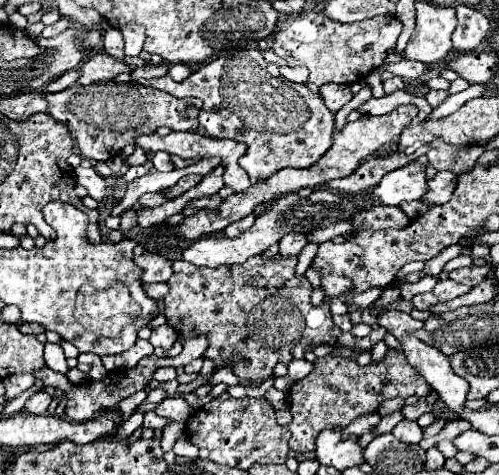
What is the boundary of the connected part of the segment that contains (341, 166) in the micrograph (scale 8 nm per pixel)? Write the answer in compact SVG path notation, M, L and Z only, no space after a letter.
M399 105L395 111L391 111L387 115L363 115L355 123L347 123L335 135L335 143L331 145L331 149L323 155L323 159L317 165L313 165L309 169L281 169L273 177L269 177L267 181L253 183L249 189L227 197L221 203L219 213L199 211L197 215L187 217L179 227L175 227L177 239L185 239L185 241L201 239L203 235L209 235L209 233L215 233L215 231L223 231L229 223L235 223L235 221L251 215L253 209L257 205L261 205L261 203L269 203L269 201L273 201L273 199L277 199L281 195L287 195L287 193L297 193L303 187L319 187L325 181L349 177L353 171L357 171L357 167L361 165L361 161L365 161L365 157L373 155L381 145L385 145L389 141L397 141L401 131L413 121L413 117L417 117L417 111L419 109L415 105Z

